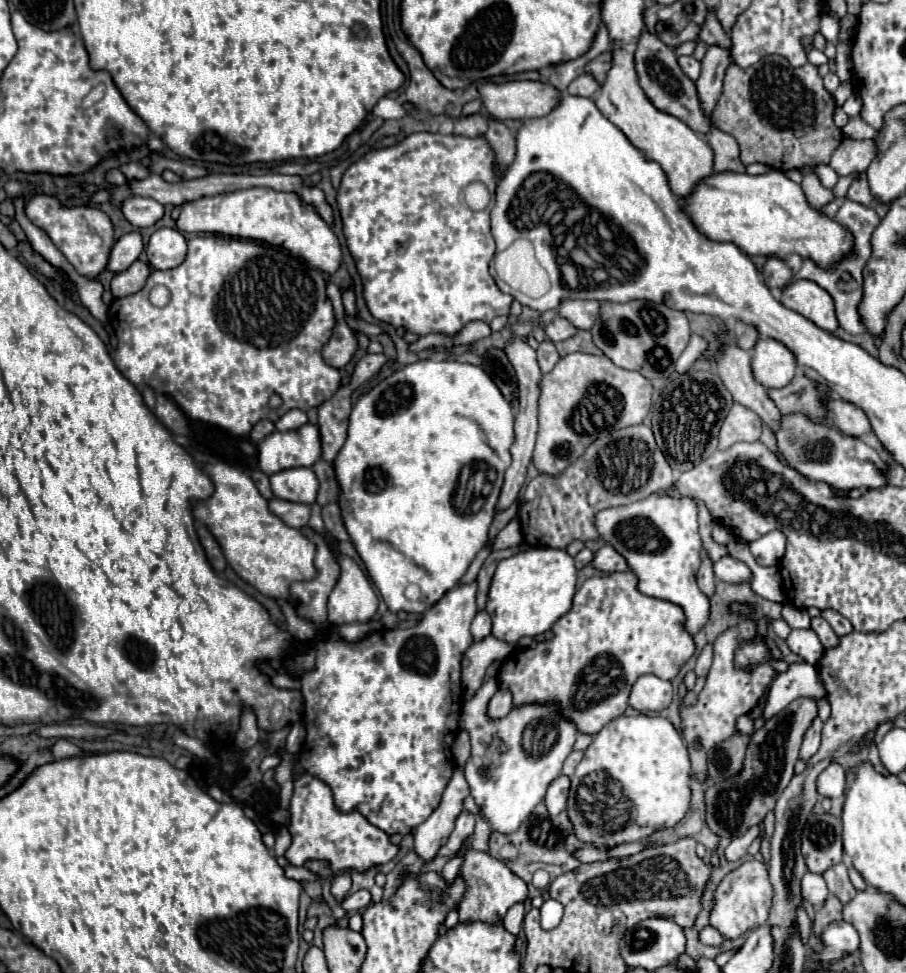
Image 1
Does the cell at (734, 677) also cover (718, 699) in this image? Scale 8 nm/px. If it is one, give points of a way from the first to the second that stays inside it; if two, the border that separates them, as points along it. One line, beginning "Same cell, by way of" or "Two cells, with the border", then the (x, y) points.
Same cell, by way of (727, 702)

